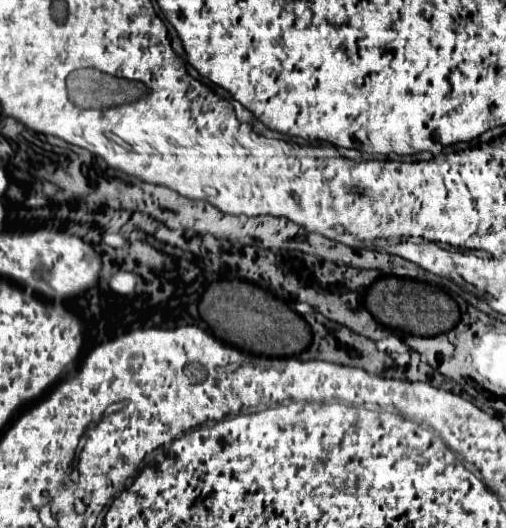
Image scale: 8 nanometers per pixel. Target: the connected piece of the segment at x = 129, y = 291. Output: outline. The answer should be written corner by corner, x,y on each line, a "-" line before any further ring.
121,271
121,273
117,273
117,275
111,277
109,285
111,285
111,289
113,289
115,293
119,293
119,295
133,295
137,285
137,275
135,275
135,273
125,273
125,271

